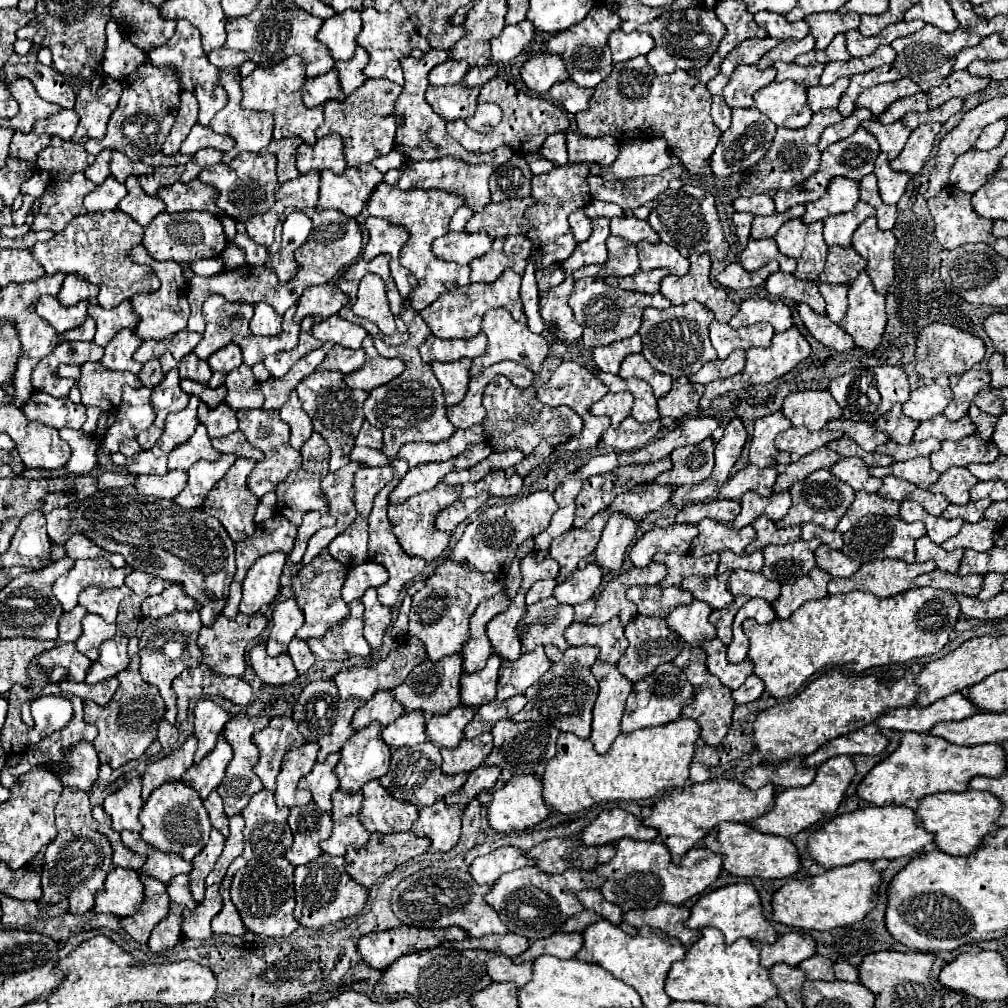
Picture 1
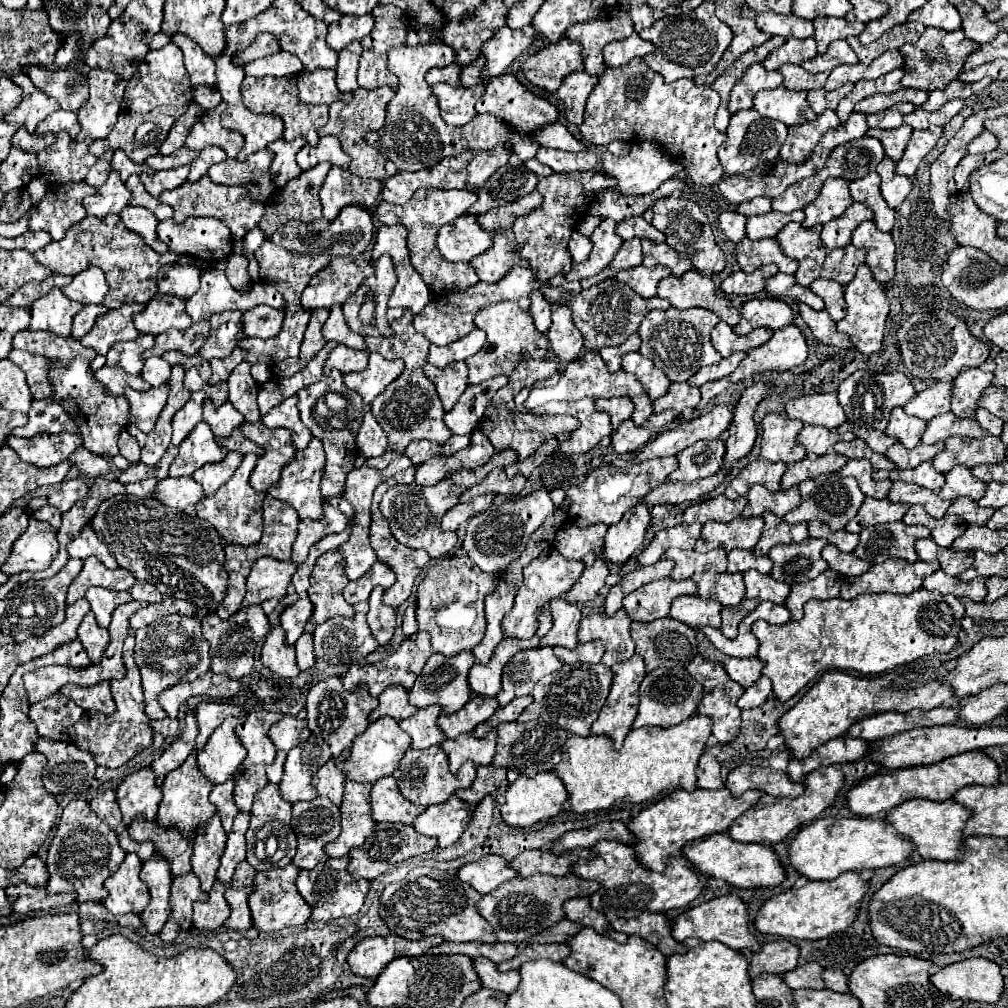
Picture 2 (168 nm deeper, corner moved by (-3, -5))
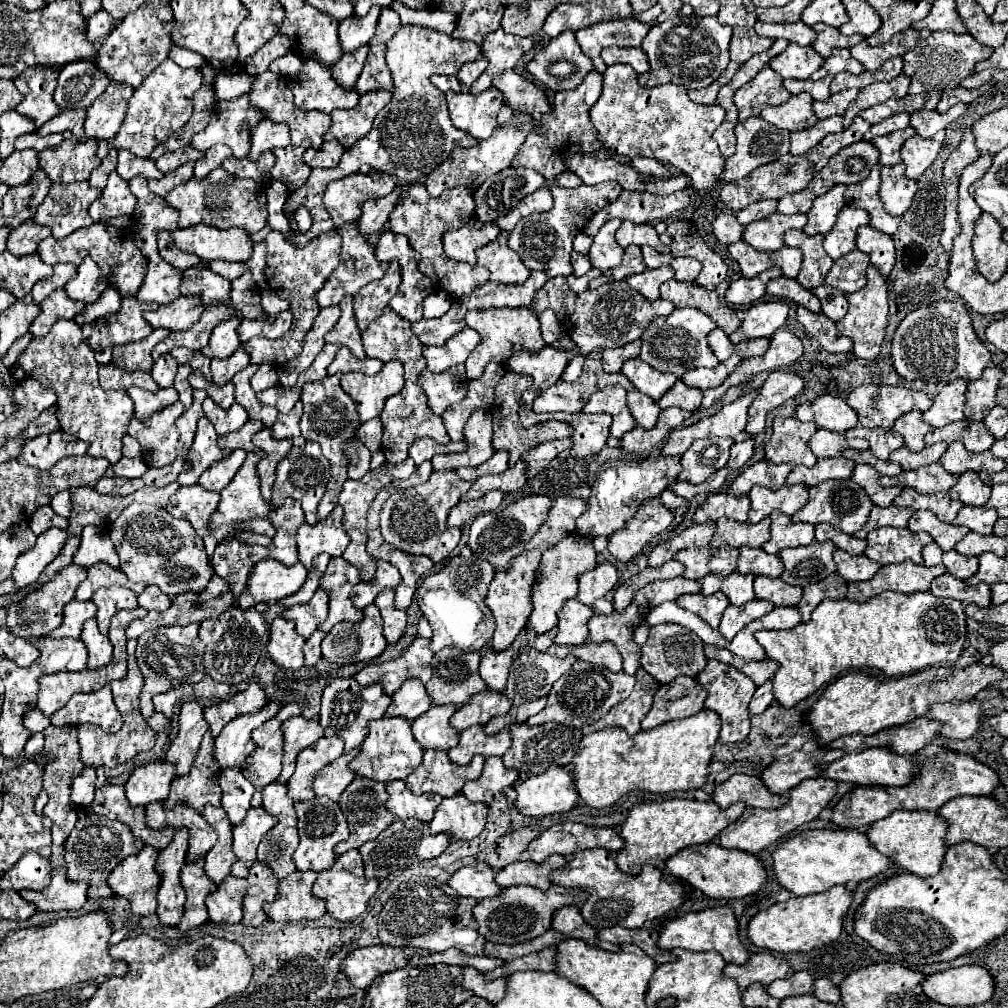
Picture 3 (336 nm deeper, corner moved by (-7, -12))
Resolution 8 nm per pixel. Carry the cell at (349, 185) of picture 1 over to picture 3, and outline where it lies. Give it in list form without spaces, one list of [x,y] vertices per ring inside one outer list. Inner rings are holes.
[[[357,172],[331,182],[325,190],[323,204],[335,226],[341,226],[343,222],[355,222],[361,216],[361,204],[365,200],[387,196],[393,188],[393,176],[387,172],[381,172],[377,180],[373,180],[369,174]]]

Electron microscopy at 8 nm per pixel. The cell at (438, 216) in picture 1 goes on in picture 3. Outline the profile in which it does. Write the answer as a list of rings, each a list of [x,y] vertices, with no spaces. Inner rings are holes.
[[[415,182],[409,186],[401,202],[395,206],[395,210],[389,216],[389,228],[393,232],[401,232],[409,238],[409,244],[413,250],[421,254],[419,270],[431,278],[433,286],[437,290],[445,290],[449,296],[459,298],[463,294],[469,294],[477,286],[485,284],[489,280],[489,272],[483,266],[471,266],[471,264],[461,264],[457,260],[449,260],[443,252],[443,234],[447,230],[457,230],[465,226],[475,212],[475,204],[471,198],[471,192],[465,186],[455,186],[451,190],[445,190],[441,196],[431,198],[425,184]]]

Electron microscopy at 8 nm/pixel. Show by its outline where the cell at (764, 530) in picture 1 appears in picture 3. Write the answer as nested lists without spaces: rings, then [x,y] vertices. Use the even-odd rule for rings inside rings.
[[[781,510],[771,514],[771,538],[763,544],[767,554],[779,554],[783,548],[807,546],[815,538],[815,526],[807,522],[793,522]]]

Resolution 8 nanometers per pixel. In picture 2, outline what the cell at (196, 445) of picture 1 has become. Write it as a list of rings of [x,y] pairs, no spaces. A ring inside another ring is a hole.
[[[201,421],[179,445],[179,453],[171,463],[169,475],[171,477],[193,475],[193,471],[203,467],[205,463],[223,461],[225,455],[227,455],[227,449],[215,443],[215,435],[211,433],[211,427],[205,421]]]

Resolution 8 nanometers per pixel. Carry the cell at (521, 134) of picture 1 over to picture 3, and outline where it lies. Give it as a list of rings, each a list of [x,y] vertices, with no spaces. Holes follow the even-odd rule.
[[[513,70],[501,72],[493,80],[493,84],[497,90],[503,92],[503,102],[515,112],[523,110],[533,116],[551,112],[551,106],[549,106],[549,100],[543,88],[539,88],[535,82],[531,82],[529,78],[523,78],[521,74]]]

